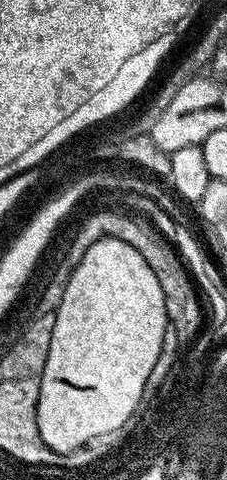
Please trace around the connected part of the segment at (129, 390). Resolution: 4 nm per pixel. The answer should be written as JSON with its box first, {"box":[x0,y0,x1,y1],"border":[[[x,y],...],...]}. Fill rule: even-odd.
{"box":[37,239,169,454],"border":[[[114,239],[111,243],[99,243],[99,247],[91,247],[87,251],[87,259],[83,259],[83,267],[75,271],[75,279],[71,279],[71,287],[67,287],[67,299],[63,299],[63,311],[59,311],[59,327],[55,327],[55,343],[52,344],[52,363],[49,365],[49,376],[39,385],[37,401],[37,425],[41,429],[41,441],[49,445],[57,454],[69,454],[86,442],[98,437],[101,433],[120,429],[142,401],[142,391],[152,382],[153,365],[157,365],[157,357],[161,353],[161,345],[165,341],[165,333],[169,330],[165,313],[165,293],[161,293],[161,281],[153,274],[153,269],[145,262],[145,257],[137,249],[125,241]]]}

